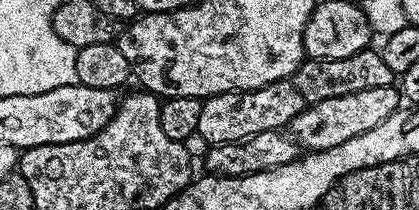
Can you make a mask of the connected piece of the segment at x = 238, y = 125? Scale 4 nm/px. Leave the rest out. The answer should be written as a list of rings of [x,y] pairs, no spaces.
[[[290,80],[265,84],[256,90],[234,90],[203,99],[201,117],[197,123],[199,134],[205,136],[208,146],[229,144],[233,140],[245,140],[245,136],[257,136],[257,132],[269,132],[290,127],[293,116],[309,104]]]

